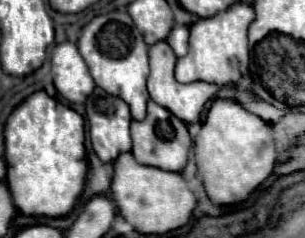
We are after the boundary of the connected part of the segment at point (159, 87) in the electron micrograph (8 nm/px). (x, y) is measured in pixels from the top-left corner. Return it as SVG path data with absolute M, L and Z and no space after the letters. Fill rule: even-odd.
M163 40L157 42L153 46L149 46L149 66L151 66L151 74L147 78L147 90L153 102L161 104L163 108L167 108L169 112L173 112L179 120L183 120L185 124L193 124L199 120L199 114L205 106L205 102L215 96L215 92L219 90L219 86L215 84L207 84L207 82L193 82L193 84L179 84L173 76L173 66L175 66L175 52L171 50L171 46Z

